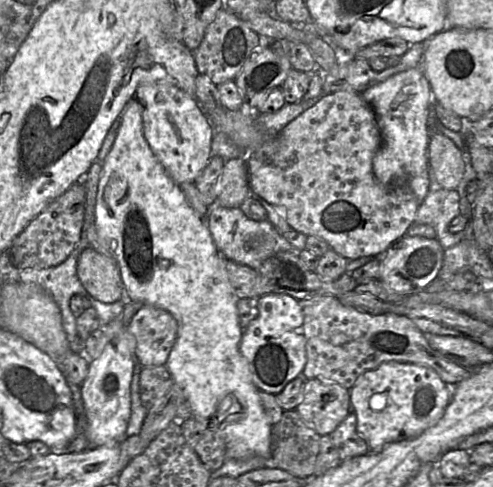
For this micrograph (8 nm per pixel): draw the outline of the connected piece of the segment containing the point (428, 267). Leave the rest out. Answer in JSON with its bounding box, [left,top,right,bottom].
[379,236,444,295]

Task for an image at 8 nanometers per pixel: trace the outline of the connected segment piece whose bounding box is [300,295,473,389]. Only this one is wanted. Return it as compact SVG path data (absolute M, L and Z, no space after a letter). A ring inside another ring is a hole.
M332 295L317 296L300 302L303 308L306 337L307 362L302 374L305 380L320 378L325 381L334 381L350 389L363 372L387 361L407 362L430 367L445 383L451 384L467 378L473 371L432 349L424 333L405 315L395 313L373 315L362 312L343 305L337 297Z

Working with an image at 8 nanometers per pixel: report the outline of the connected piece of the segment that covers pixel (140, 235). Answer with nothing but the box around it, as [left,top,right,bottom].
[95,100,272,459]

